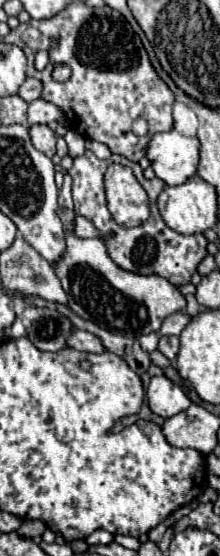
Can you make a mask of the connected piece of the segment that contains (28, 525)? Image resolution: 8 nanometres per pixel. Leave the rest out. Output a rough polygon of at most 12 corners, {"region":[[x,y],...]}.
{"region":[[25,519],[17,529],[21,535],[33,539],[43,535],[47,525],[39,519]]}

